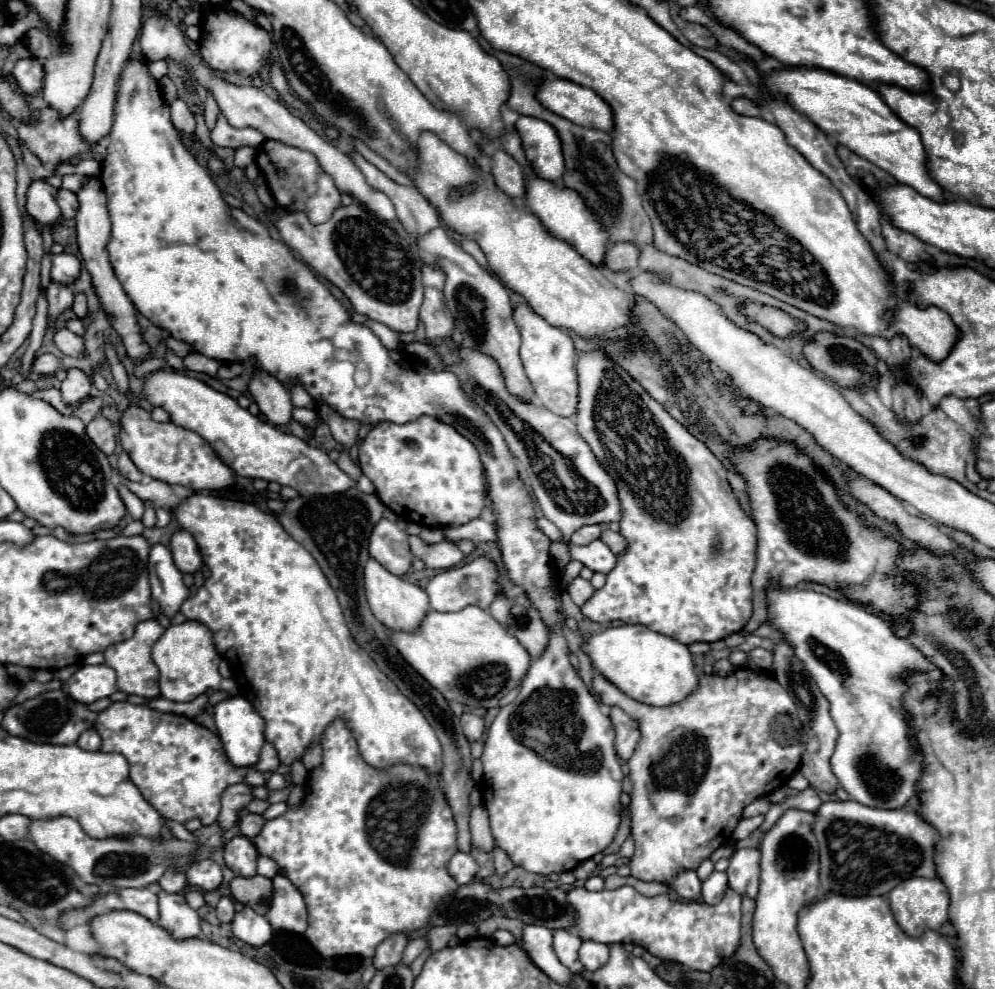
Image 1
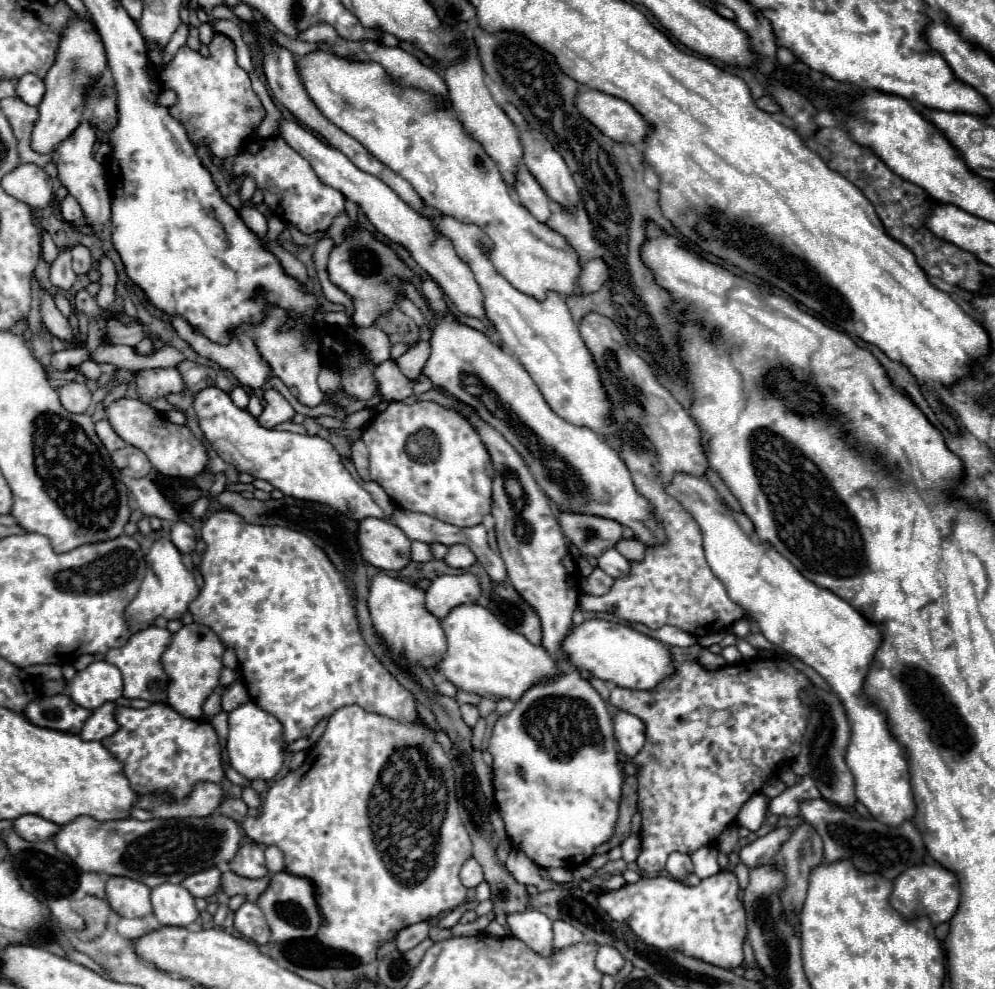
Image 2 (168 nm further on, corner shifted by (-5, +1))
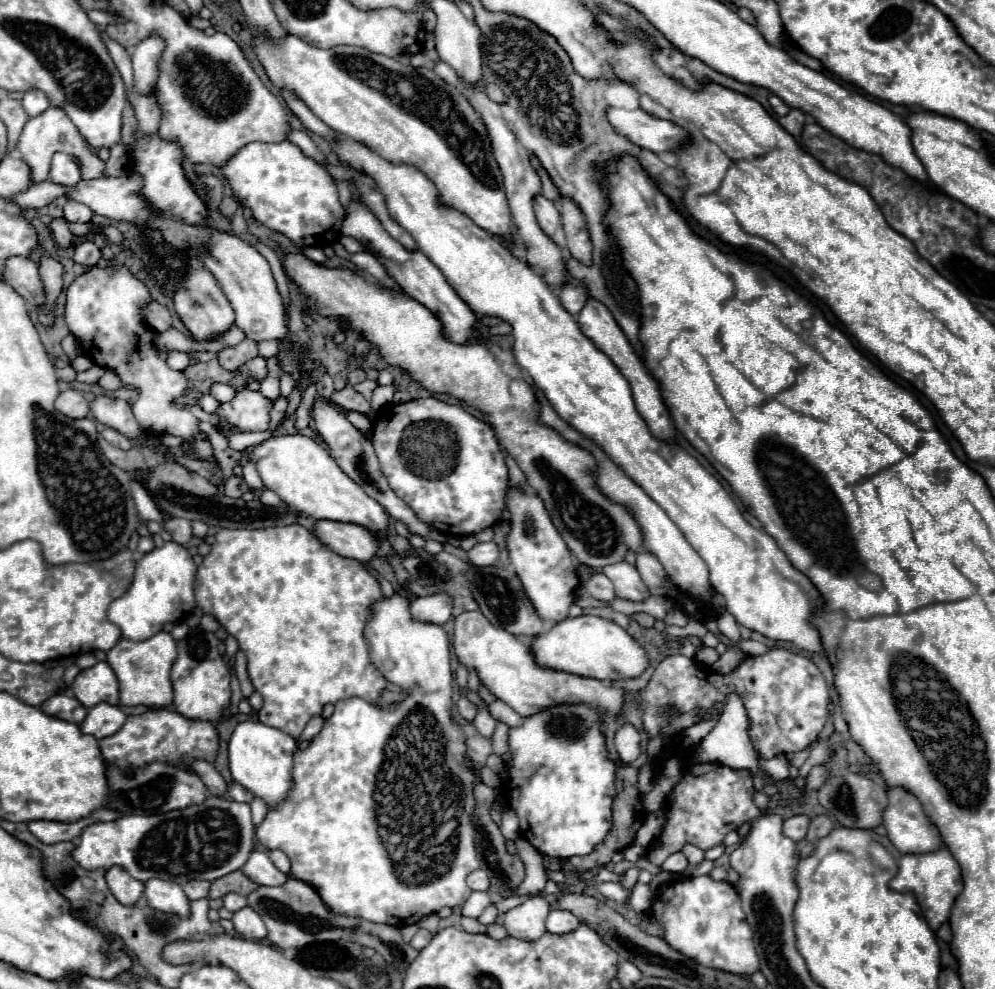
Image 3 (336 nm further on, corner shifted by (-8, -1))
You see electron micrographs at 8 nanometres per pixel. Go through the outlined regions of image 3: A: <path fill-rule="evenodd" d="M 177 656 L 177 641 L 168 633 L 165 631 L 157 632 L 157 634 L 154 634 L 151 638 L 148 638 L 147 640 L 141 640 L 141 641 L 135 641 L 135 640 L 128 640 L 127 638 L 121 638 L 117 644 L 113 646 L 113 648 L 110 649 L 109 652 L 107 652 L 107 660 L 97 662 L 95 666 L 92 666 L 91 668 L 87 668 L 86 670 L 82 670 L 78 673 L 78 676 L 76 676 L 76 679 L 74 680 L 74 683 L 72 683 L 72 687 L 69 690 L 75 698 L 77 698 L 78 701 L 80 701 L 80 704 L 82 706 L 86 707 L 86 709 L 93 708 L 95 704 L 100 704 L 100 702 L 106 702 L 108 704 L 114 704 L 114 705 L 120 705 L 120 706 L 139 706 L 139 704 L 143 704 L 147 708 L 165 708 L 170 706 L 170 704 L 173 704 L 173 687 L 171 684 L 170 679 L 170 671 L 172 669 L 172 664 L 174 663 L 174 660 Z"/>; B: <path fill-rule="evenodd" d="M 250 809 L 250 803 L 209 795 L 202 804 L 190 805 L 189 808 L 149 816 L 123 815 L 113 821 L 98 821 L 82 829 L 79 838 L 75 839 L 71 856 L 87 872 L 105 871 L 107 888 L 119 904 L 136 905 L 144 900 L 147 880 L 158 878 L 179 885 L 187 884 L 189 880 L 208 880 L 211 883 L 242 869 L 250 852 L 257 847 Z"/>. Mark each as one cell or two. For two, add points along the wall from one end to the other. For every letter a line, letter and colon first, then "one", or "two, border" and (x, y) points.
A: two, border (106, 660), (106, 663), (117, 679), (119, 704)
B: two, border (105, 871), (112, 866), (120, 866), (144, 883)

